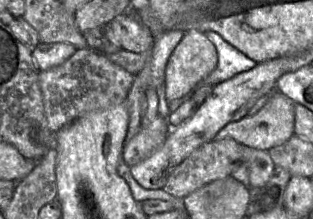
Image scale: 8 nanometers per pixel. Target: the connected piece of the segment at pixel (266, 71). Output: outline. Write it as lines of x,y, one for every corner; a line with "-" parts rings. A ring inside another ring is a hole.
293,56
270,59
245,72
212,86
210,94
196,112
184,123
170,130
162,146
150,157
130,167
135,180
147,189
162,189
173,169
201,145
215,140
218,132
228,123
247,116
257,100
276,85
277,80
291,71

